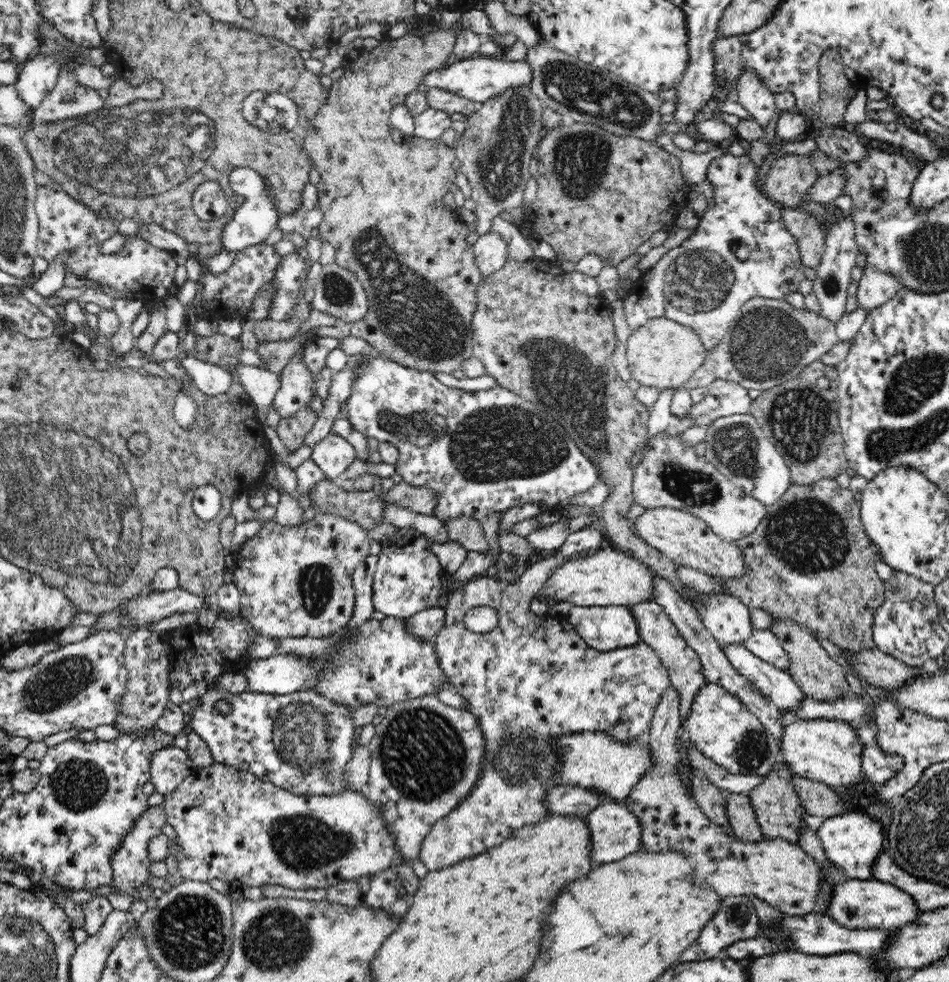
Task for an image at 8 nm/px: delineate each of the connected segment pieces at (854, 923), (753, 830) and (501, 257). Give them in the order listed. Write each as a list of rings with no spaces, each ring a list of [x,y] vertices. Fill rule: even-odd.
[[[874,878],[868,880],[846,879],[834,883],[826,914],[836,923],[848,929],[884,929],[894,930],[914,922],[921,912],[916,907],[916,901],[894,885],[880,882]]]
[[[728,793],[726,796],[726,816],[729,818],[730,832],[742,841],[758,842],[765,836],[760,830],[748,794]]]
[[[493,231],[480,235],[473,246],[476,264],[484,277],[500,270],[510,257],[509,246],[500,234]]]

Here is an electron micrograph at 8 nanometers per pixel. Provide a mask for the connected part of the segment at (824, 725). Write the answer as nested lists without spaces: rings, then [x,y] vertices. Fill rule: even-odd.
[[[831,719],[797,720],[783,726],[782,731],[779,750],[783,754],[783,763],[793,774],[825,782],[828,786],[844,786],[864,780],[860,769],[860,752],[864,746],[850,723]]]

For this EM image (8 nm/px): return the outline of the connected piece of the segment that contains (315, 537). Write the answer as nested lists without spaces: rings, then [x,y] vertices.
[[[318,513],[298,525],[282,525],[268,520],[253,537],[233,554],[233,584],[240,593],[240,615],[257,635],[280,640],[289,637],[332,637],[353,616],[355,589],[353,573],[368,555],[372,538],[356,522],[332,514]]]

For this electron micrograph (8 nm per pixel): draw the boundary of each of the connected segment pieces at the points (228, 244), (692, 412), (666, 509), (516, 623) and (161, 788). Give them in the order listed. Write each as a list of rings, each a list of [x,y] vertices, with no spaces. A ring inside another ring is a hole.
[[[241,167],[232,170],[232,176],[250,176],[250,180],[258,182],[258,190],[256,190],[256,198],[246,198],[244,203],[235,210],[233,217],[226,224],[224,232],[222,232],[222,241],[224,241],[224,249],[230,252],[239,252],[250,246],[256,246],[264,243],[265,240],[278,229],[279,210],[276,208],[271,190],[267,185],[267,180],[253,169]]]
[[[714,380],[708,388],[708,395],[699,403],[692,404],[686,414],[694,418],[694,424],[711,424],[722,417],[749,412],[751,400],[748,390],[736,382]]]
[[[670,506],[645,508],[642,514],[631,520],[630,525],[638,538],[674,560],[676,565],[696,569],[712,578],[737,578],[744,575],[744,557],[738,543],[718,539],[718,535],[702,519],[688,511]]]
[[[584,526],[580,528],[578,532],[571,532],[568,534],[568,538],[564,541],[564,544],[560,548],[556,549],[555,554],[552,556],[546,556],[541,561],[536,562],[534,565],[525,565],[524,569],[520,571],[518,582],[514,580],[504,581],[500,578],[493,578],[490,574],[486,577],[480,576],[468,581],[467,583],[460,584],[457,587],[450,590],[442,603],[442,608],[445,610],[444,626],[440,628],[437,638],[434,640],[436,648],[436,657],[438,657],[438,665],[440,669],[444,671],[444,682],[447,686],[454,688],[456,693],[460,694],[460,697],[464,697],[464,701],[467,702],[467,706],[464,710],[470,712],[475,718],[482,735],[484,735],[484,756],[482,756],[482,762],[480,764],[480,776],[476,778],[476,784],[472,786],[472,790],[468,792],[466,798],[460,800],[460,804],[453,808],[439,821],[432,824],[432,828],[426,834],[421,844],[421,850],[419,858],[426,864],[430,871],[440,870],[449,866],[454,866],[456,863],[462,862],[464,859],[470,857],[476,857],[488,850],[492,850],[495,846],[501,845],[507,838],[510,838],[514,833],[518,832],[519,828],[526,825],[531,825],[544,820],[553,813],[547,810],[545,805],[545,798],[547,792],[556,784],[553,784],[553,776],[559,771],[561,767],[561,750],[559,750],[559,744],[557,742],[564,735],[573,735],[588,732],[602,732],[608,733],[608,737],[612,737],[615,741],[631,741],[642,736],[644,732],[648,731],[651,727],[651,721],[656,710],[656,706],[661,702],[663,694],[666,689],[671,686],[667,670],[662,664],[660,657],[656,652],[647,646],[644,642],[637,643],[635,646],[621,647],[620,649],[614,649],[609,651],[598,651],[596,649],[589,648],[583,641],[582,638],[576,633],[576,630],[566,619],[566,615],[550,616],[545,613],[540,616],[533,614],[530,611],[529,604],[533,600],[533,597],[544,587],[548,576],[552,574],[551,570],[564,565],[564,562],[568,560],[574,560],[578,558],[579,554],[586,556],[591,550],[596,550],[598,546],[602,546],[602,533],[601,530],[594,528],[593,526]],[[476,606],[488,606],[494,608],[498,614],[498,622],[494,626],[493,630],[485,634],[472,632],[466,628],[464,617],[468,610],[476,608]]]
[[[160,748],[150,756],[150,778],[156,792],[166,798],[194,769],[184,749]]]

